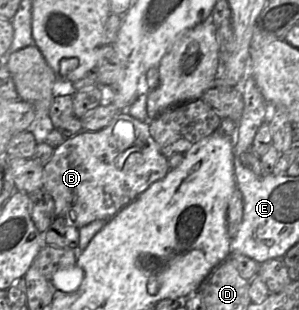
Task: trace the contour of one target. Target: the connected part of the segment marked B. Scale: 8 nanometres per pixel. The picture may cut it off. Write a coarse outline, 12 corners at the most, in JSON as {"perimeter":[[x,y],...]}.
{"perimeter":[[126,111],[44,166],[56,216],[109,220],[170,170]]}

